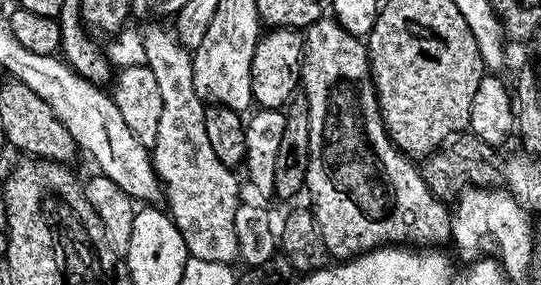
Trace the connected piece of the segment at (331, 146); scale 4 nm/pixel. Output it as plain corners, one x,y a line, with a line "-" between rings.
326,16
311,25
304,31
305,54
301,58
301,85
303,96
307,100
309,115
311,116
311,156
307,164
307,176
305,185
307,195
313,203
311,209
317,218
319,232
323,232
323,244
327,244
330,255
337,260
358,258
368,250
379,250
382,246
396,246
408,244
413,248
437,248
448,243
453,237
453,216
450,207
442,199
435,197
427,188
420,169
406,155
397,149
397,145
389,138
387,128
381,119
381,105
377,99
377,89
373,83
373,73
369,70
369,51
366,43
360,37
347,32
339,25
336,18

